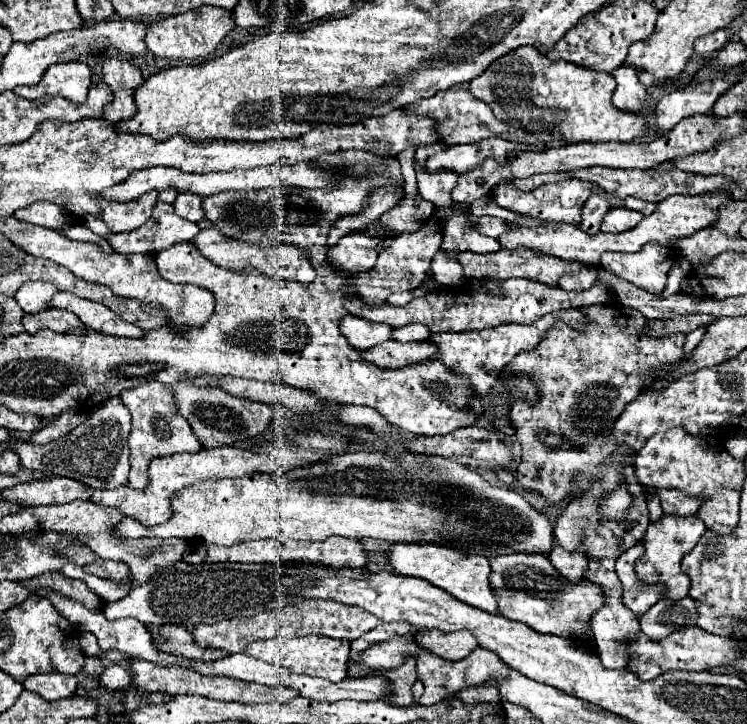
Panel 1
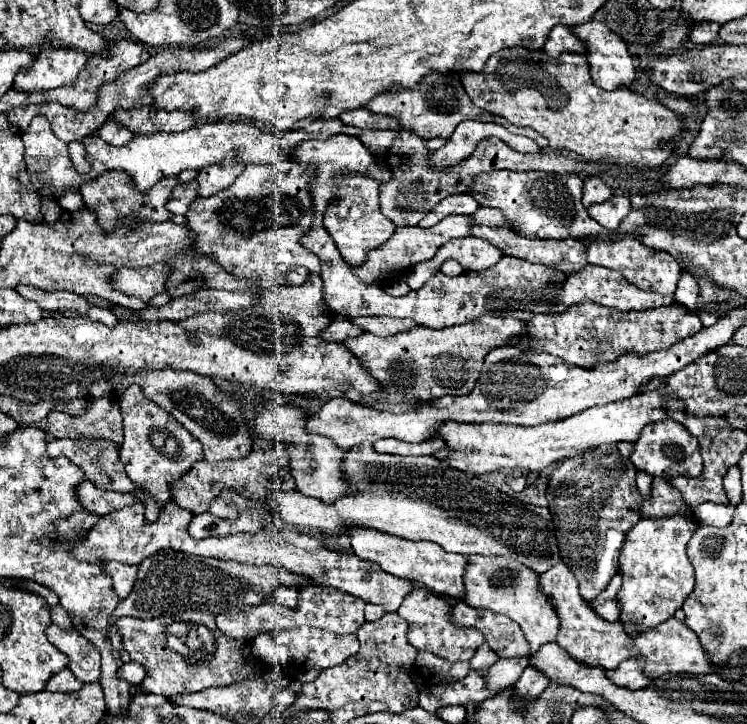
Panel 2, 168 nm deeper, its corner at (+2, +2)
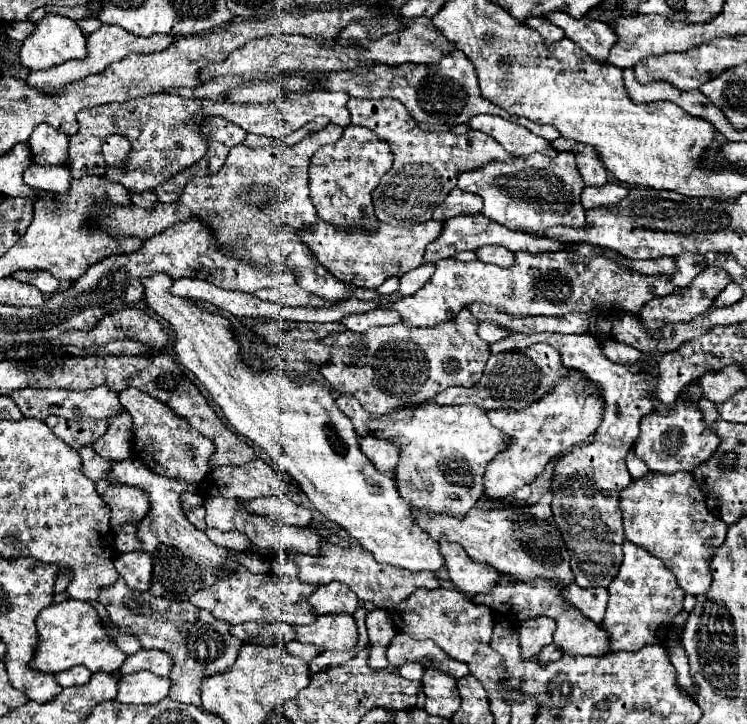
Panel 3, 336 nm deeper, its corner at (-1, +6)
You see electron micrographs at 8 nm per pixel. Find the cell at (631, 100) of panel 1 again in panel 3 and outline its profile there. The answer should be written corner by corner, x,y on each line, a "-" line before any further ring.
551,11
547,19
561,27
565,31
565,37
569,37
575,45
585,49
595,61
605,63
611,47
615,45
615,33
611,27
603,21
593,21
593,19
571,19
571,15
563,11

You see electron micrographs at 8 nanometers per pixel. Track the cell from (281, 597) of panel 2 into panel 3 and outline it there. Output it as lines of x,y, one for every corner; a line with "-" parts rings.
241,569
233,575
227,575
219,583
213,583
207,589
201,589
189,597
189,603
193,603
199,609
207,609
213,617
223,619
231,625
255,621
255,623
275,623
283,621
287,625
309,625
315,623
317,615
309,603
309,595
317,589
317,585
305,583
299,577
289,575
255,575
247,569

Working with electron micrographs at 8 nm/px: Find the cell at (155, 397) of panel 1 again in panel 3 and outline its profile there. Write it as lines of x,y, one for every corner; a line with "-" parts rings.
127,387
119,391
119,401
133,417
135,457
141,459
151,471
187,483
199,483
209,475
209,457
215,453
215,443
211,439
195,431
171,407
139,389

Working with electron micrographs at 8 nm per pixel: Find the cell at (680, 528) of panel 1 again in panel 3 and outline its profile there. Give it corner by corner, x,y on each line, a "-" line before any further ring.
629,541
623,543
623,553
625,553
625,557
623,557
621,569
619,569
617,577
611,581
611,585
607,587
609,603
607,603
605,617
601,621
601,627
609,635
607,653
619,653
619,651
635,653
645,645
665,643
673,617
677,613
681,613
681,609
683,609
683,589
675,583
675,575
671,575
671,571
667,571
667,567
663,567
663,563
659,563
659,559
655,559
653,555
647,555
647,551
643,551
643,547
635,547

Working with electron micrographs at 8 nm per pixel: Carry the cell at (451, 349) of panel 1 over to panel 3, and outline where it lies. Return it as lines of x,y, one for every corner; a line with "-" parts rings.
463,309
455,319
447,323
439,323
435,327
411,327
409,323
401,321
389,327
371,327
365,333
343,331
331,333
323,339
323,345
329,347
331,361
325,363
319,373
329,381
331,389
337,395
351,395
359,399
359,403
371,415
385,415
395,407
407,407
415,403
423,403
425,399
435,397
437,393
445,391
447,387
473,387
479,383
481,373
487,363
487,343
477,335
479,321

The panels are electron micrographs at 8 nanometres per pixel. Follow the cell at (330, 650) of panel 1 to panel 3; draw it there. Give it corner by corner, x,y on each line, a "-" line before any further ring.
349,613
319,615
313,625
295,627
295,631
301,643
321,645
323,649
349,651
357,643
357,625
353,615

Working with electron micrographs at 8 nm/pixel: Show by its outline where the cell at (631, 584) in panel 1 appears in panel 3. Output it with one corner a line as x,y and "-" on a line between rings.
577,583
567,585
561,591
561,597
567,605
575,607
583,617
591,619
593,623
601,623
605,607
607,607
607,589
603,587
579,587

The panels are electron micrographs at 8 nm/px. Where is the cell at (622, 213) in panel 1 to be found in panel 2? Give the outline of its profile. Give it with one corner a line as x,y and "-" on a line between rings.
614,195
610,197
606,203
600,205
592,205
588,209
588,215
592,219
596,219
602,227
606,229
618,229
618,225
622,223
622,219
632,211
628,197
624,195

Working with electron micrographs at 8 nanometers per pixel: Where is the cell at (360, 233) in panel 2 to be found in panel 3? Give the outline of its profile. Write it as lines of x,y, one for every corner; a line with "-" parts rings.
347,125
343,137
337,143
319,147
319,151
315,151
311,157
309,189
317,215
329,223
339,223
341,227
375,227
377,217
373,213
371,191
379,185
379,179
391,169
391,165
393,153
383,137
369,131
367,127

